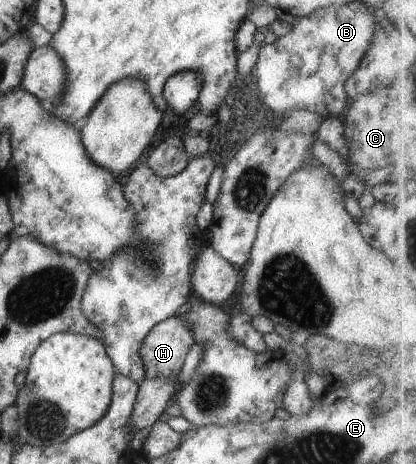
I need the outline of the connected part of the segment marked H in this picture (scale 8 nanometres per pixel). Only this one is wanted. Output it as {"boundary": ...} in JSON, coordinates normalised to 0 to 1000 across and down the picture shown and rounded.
{"boundary":[[[430,677],[377,696],[346,728],[334,756],[349,813],[425,817],[466,739],[452,696]]]}

